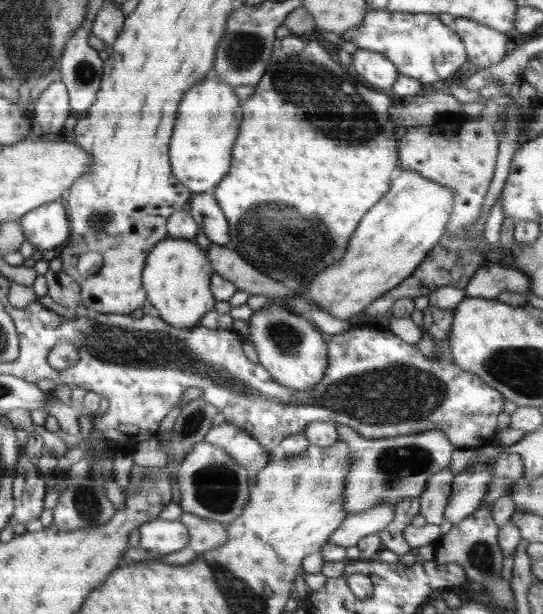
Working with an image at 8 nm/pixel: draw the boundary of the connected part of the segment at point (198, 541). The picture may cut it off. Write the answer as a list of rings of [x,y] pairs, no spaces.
[[[188,512],[180,520],[186,524],[190,536],[190,548],[197,554],[214,550],[228,540],[226,526],[222,523]]]

